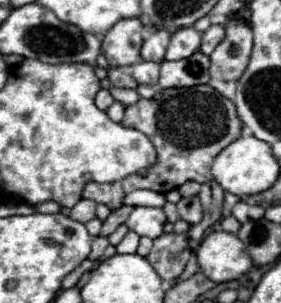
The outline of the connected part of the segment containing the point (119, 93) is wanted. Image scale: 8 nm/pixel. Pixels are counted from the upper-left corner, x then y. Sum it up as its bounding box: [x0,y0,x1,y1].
[109,88,139,106]

